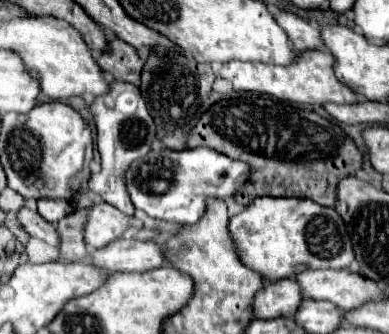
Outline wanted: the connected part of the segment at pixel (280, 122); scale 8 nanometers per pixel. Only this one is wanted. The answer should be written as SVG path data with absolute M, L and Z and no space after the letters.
M266 95L234 97L214 103L188 131L186 149L192 147L210 147L250 167L248 181L234 195L234 201L240 205L270 195L304 197L322 207L332 207L336 181L362 167L362 153L338 125L314 111Z

